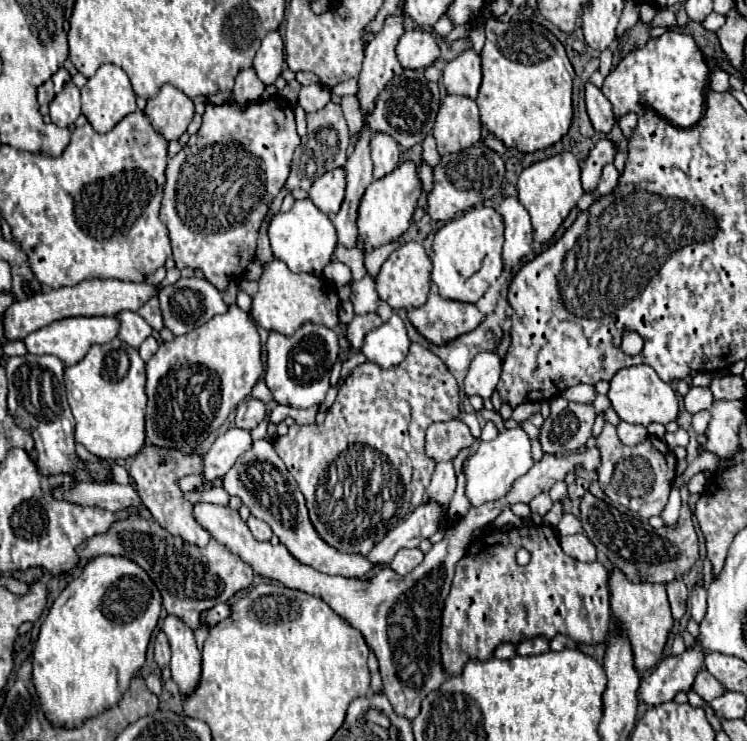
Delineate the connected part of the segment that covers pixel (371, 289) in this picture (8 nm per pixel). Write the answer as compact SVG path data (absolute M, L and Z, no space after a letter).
M369 276L351 284L351 302L355 306L355 314L375 312L377 300L379 300L379 296L375 292L375 282Z

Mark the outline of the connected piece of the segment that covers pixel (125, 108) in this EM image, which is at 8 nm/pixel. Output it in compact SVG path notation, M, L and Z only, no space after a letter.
M103 64L97 70L97 74L87 80L87 84L81 88L81 102L83 102L83 114L87 116L89 124L101 134L109 132L121 118L137 110L135 92L131 88L127 74L119 66L113 66L113 64Z

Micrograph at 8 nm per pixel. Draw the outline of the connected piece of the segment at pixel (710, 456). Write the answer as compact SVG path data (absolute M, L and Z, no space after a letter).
M703 452L703 454L699 454L699 456L695 458L695 462L689 464L689 468L687 468L684 473L675 477L674 482L680 489L685 485L685 482L687 482L691 476L695 476L697 472L703 472L703 470L715 472L721 462L729 462L729 460L731 460L731 458L719 458L719 456L715 456L713 452Z

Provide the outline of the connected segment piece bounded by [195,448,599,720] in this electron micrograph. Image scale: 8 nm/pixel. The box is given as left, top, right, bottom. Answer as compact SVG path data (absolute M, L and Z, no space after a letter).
M591 448L591 450L579 450L579 454L575 456L569 456L569 458L557 458L553 454L543 454L543 458L539 462L535 462L535 466L521 478L517 478L511 486L511 490L499 498L499 500L493 500L493 502L485 502L483 506L471 506L469 512L453 522L451 526L447 526L447 530L443 532L443 540L433 544L433 548L425 554L425 560L423 564L419 564L411 574L407 576L399 576L395 574L395 570L391 570L389 566L383 566L375 572L373 578L369 580L361 580L361 578L343 578L343 576L327 576L327 574L321 574L317 572L315 568L307 566L307 564L301 564L297 558L291 556L291 552L283 546L283 544L271 544L271 542L259 542L253 538L251 530L247 530L247 522L239 516L237 510L229 508L229 506L215 506L215 504L195 504L195 518L197 522L207 528L211 532L211 536L215 540L219 540L225 548L229 548L233 554L237 554L239 558L243 558L253 570L255 574L263 576L263 578L269 578L269 580L279 580L283 586L287 588L295 588L295 590L301 590L301 592L307 592L307 594L313 594L313 596L319 596L323 598L333 612L337 612L341 618L345 618L351 626L355 626L365 642L369 644L369 648L375 652L377 660L379 660L379 670L381 670L381 678L383 678L383 684L385 684L385 694L391 702L391 706L395 706L395 714L399 714L401 718L407 718L407 720L415 720L415 714L419 714L419 706L423 702L423 698L431 692L431 690L437 690L445 680L445 672L441 668L441 656L439 656L439 628L441 628L441 612L443 612L443 602L449 594L449 588L451 588L451 580L453 580L453 574L455 574L455 564L465 556L465 548L467 544L471 542L473 538L473 532L475 530L483 530L487 526L491 526L495 522L495 518L505 510L505 508L511 508L513 504L517 502L523 502L523 504L529 504L537 494L541 492L549 492L553 484L561 482L565 478L565 474L569 470L575 468L575 464L579 464L581 468L585 470L597 470L599 466L599 452L597 448Z

